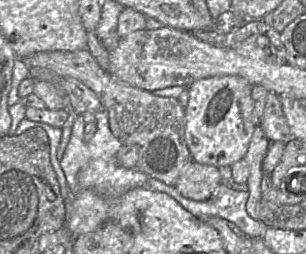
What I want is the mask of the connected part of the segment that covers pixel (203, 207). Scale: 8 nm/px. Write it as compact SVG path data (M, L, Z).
M149 177L147 187L151 190L165 193L175 199L184 209L193 216L204 220L216 216L235 224L250 238L263 238L266 226L253 219L246 211L249 198L249 189L246 192L233 190L220 184L205 201L194 201L182 196L174 186Z

